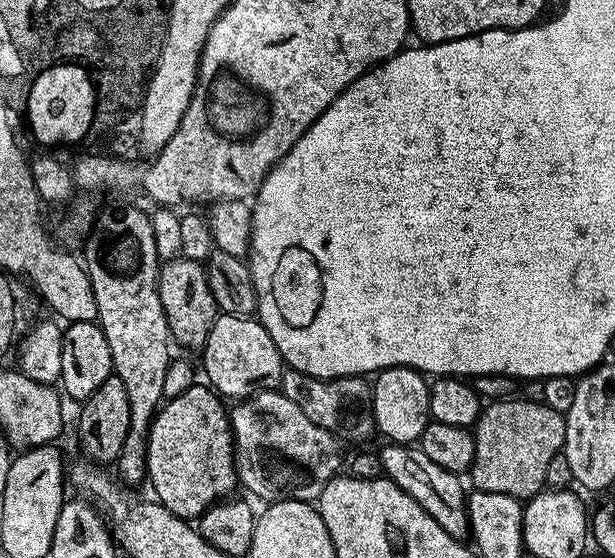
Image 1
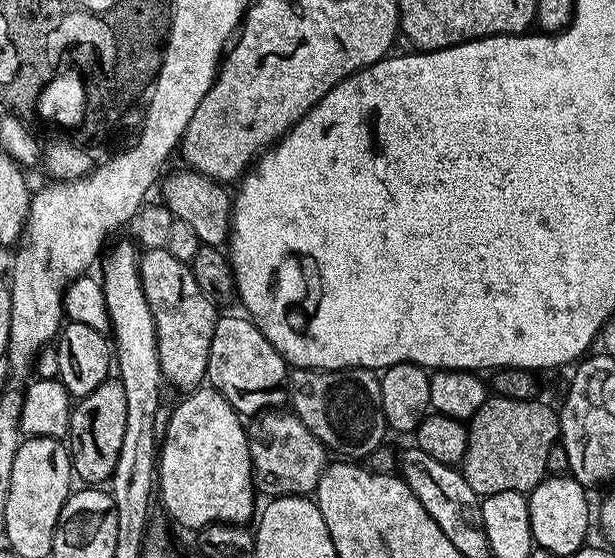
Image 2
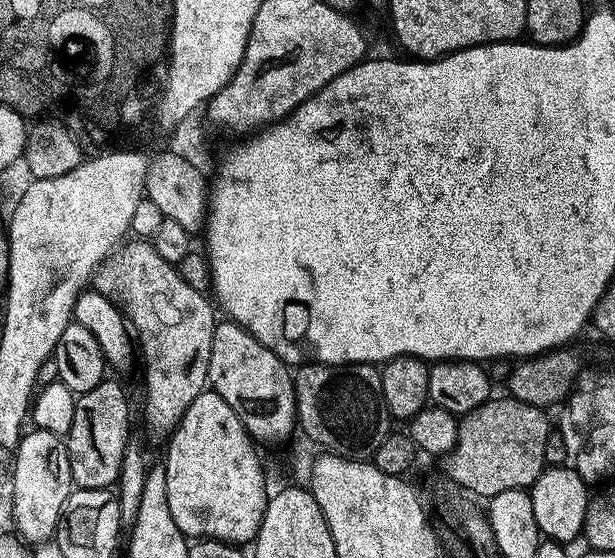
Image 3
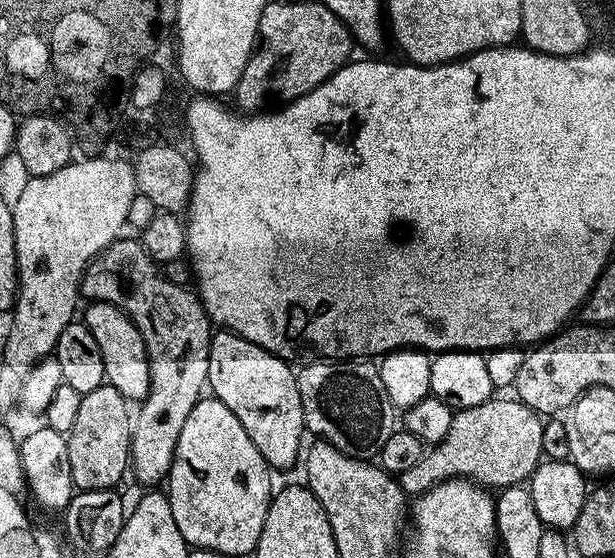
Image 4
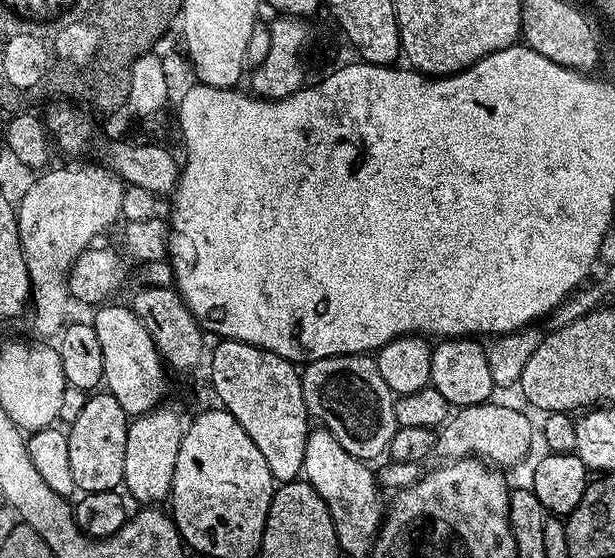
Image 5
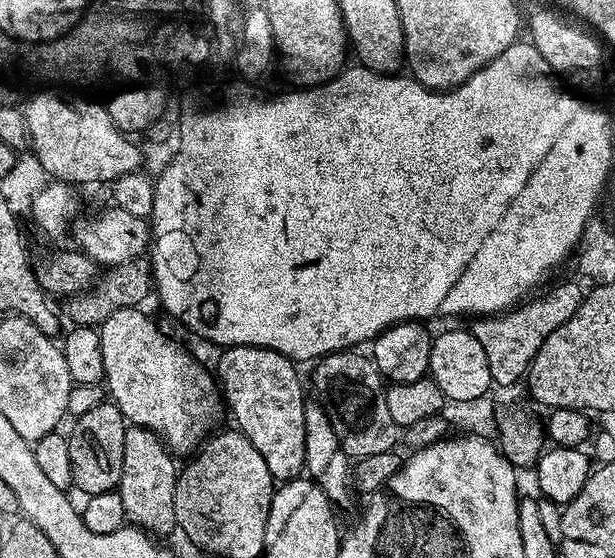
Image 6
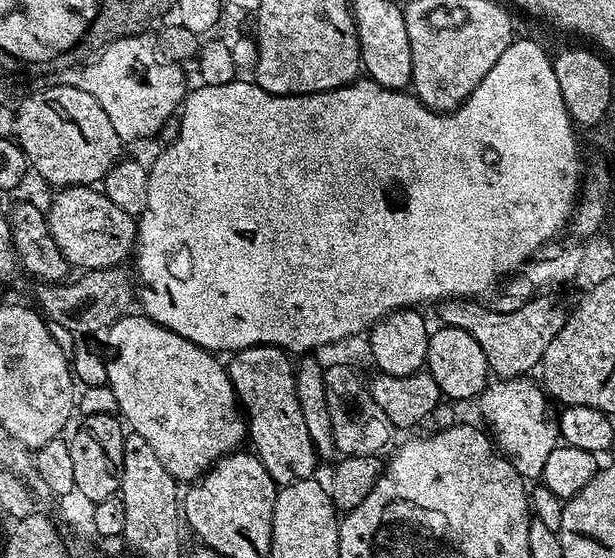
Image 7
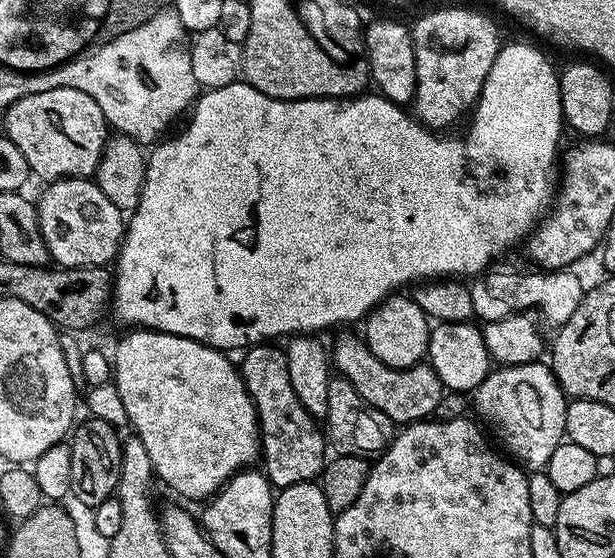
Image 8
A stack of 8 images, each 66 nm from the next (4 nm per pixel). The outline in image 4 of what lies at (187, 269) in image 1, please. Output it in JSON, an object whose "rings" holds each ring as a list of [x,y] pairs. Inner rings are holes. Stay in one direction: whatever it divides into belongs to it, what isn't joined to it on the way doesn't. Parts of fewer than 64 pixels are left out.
{"rings":[[[116,239],[110,247],[104,248],[92,257],[86,266],[84,277],[80,279],[78,292],[83,299],[85,296],[85,301],[88,302],[101,300],[107,304],[115,304],[132,319],[134,326],[142,334],[144,349],[148,355],[150,386],[147,396],[137,407],[141,408],[135,409],[134,412],[130,472],[131,475],[136,475],[137,485],[156,486],[159,485],[156,484],[159,480],[161,483],[167,477],[174,458],[174,450],[178,446],[178,434],[182,434],[182,425],[186,423],[186,418],[190,418],[190,410],[194,410],[196,403],[205,395],[214,325],[204,313],[204,305],[201,304],[199,295],[191,287],[168,282],[148,256],[148,251],[144,249],[139,239],[124,239]]]}

